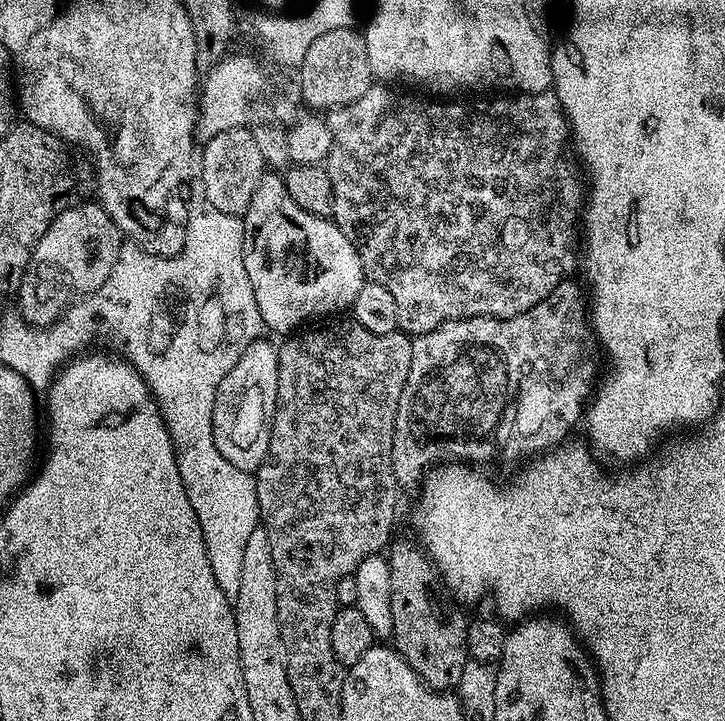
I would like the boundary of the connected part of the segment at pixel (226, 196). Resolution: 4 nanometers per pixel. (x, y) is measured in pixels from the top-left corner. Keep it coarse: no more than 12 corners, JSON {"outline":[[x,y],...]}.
{"outline":[[247,127],[206,141],[208,201],[243,217],[266,171]]}

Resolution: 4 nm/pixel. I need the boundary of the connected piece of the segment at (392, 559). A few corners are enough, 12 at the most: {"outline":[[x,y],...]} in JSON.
{"outline":[[419,543],[386,556],[394,647],[459,689],[469,617]]}

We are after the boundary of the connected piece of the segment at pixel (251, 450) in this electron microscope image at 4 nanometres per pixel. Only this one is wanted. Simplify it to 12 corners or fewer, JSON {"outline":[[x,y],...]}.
{"outline":[[254,341],[218,386],[214,446],[238,470],[264,461],[278,348]]}

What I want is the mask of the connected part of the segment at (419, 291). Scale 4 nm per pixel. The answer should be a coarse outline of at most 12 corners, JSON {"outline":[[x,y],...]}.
{"outline":[[555,91],[327,113],[331,219],[399,331],[578,268]]}

